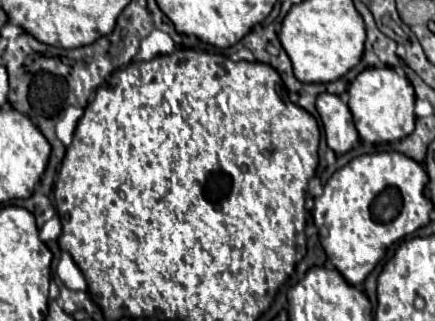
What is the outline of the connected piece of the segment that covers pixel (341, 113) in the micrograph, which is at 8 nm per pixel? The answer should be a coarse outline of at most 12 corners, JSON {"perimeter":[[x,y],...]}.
{"perimeter":[[335,94],[317,98],[327,146],[349,152],[359,138],[349,106]]}

